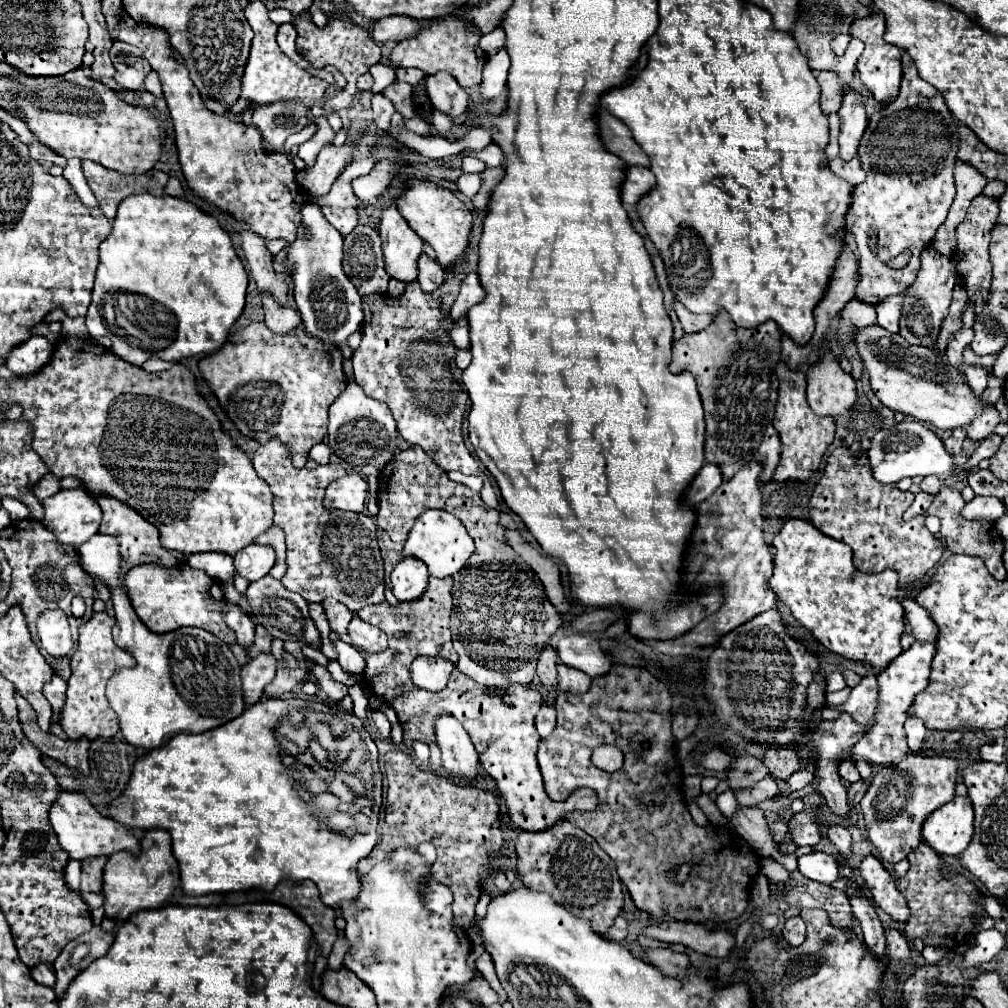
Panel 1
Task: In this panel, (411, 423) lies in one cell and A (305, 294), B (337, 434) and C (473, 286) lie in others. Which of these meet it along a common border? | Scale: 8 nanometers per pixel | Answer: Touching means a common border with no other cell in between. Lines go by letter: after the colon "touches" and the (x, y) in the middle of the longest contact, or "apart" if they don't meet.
A: touches (362, 312)
B: touches (379, 401)
C: touches (453, 301)

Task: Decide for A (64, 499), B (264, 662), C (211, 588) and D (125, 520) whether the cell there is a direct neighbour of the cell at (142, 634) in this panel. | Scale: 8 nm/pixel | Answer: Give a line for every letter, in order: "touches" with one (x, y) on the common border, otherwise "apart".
A: touches (88, 539)
B: touches (241, 688)
C: touches (168, 631)
D: touches (117, 541)

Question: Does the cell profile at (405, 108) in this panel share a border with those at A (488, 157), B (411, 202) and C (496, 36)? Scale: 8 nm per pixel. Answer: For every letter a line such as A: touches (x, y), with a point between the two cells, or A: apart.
A: apart
B: apart
C: apart

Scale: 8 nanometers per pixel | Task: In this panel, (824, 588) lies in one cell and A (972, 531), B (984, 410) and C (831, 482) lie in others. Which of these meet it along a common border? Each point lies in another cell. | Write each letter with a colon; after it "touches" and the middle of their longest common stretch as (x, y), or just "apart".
A: apart
B: apart
C: touches (852, 556)

